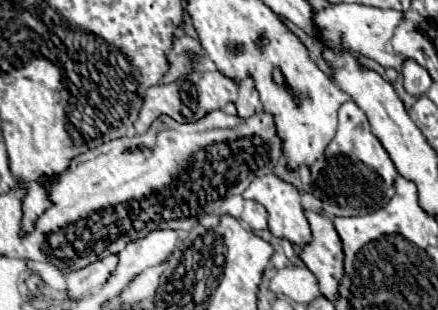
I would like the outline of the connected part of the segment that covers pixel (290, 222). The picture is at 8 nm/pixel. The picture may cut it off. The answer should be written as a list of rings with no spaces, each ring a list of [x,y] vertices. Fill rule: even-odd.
[[[267,174],[267,176],[253,180],[249,184],[249,188],[243,192],[243,198],[255,200],[255,202],[265,206],[265,210],[269,214],[269,232],[273,236],[277,236],[281,240],[289,240],[291,244],[297,244],[297,246],[305,246],[311,242],[311,228],[309,228],[309,222],[305,218],[305,210],[301,206],[301,196],[299,196],[295,186],[279,180],[273,174]]]

